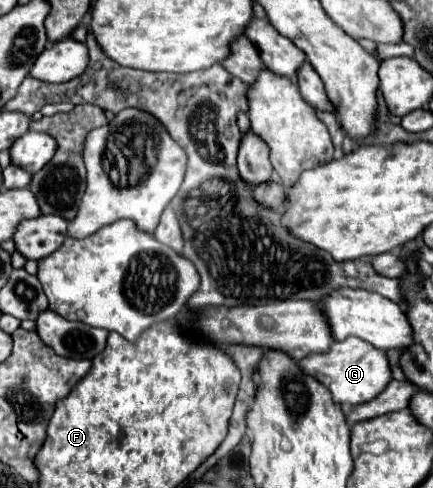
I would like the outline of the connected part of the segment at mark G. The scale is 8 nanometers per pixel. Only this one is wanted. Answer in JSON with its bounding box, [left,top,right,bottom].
[298,337,392,405]

